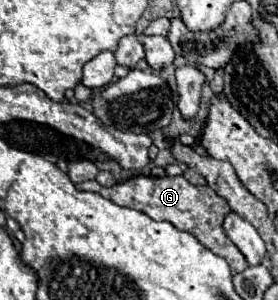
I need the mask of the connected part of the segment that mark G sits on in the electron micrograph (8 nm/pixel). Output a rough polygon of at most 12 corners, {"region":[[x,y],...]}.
{"region":[[137,175],[99,193],[155,221],[195,235],[227,259],[248,267],[223,231],[231,207],[207,185],[181,177]]}

